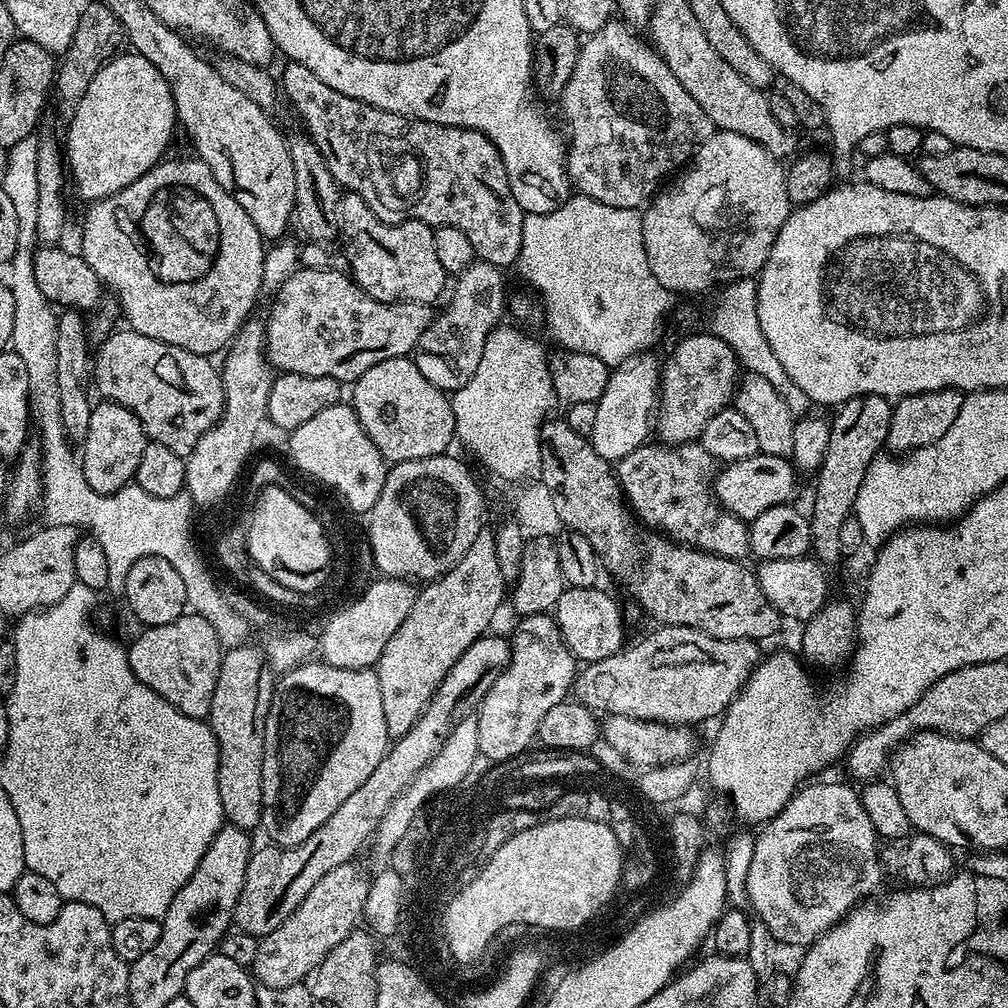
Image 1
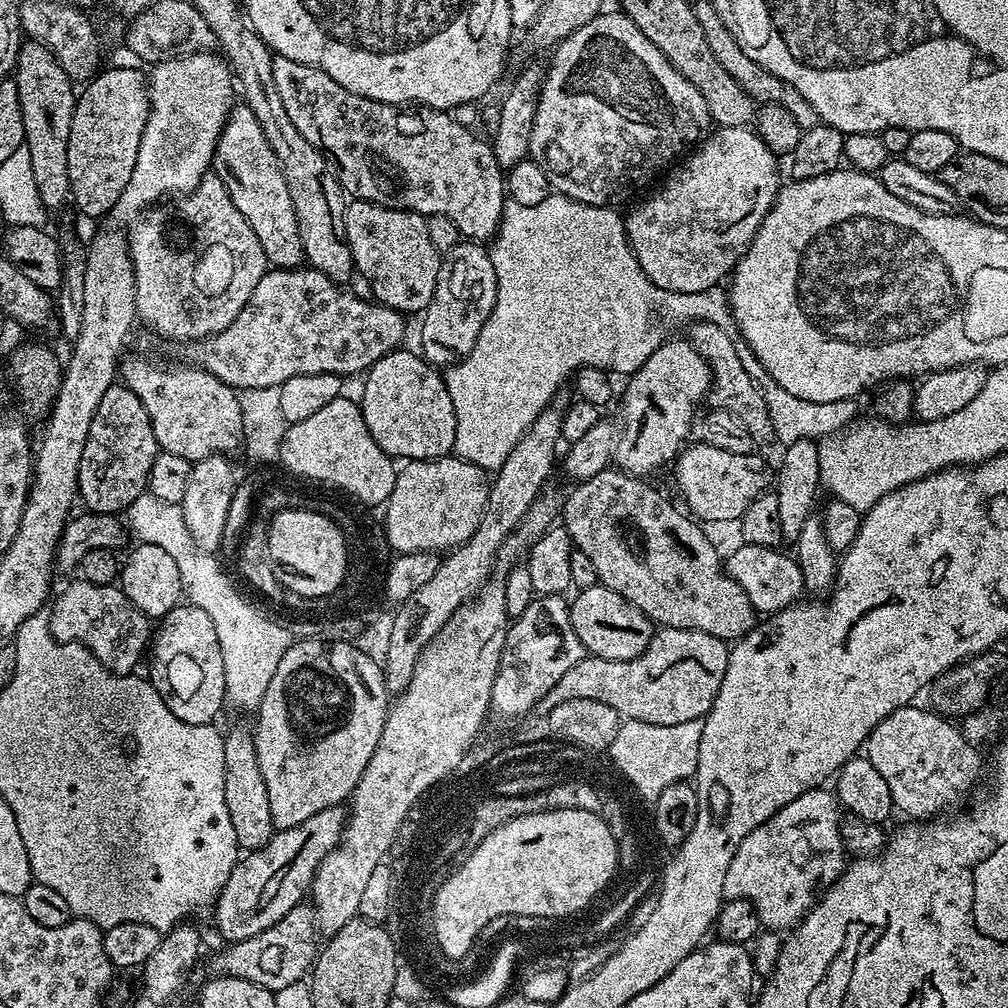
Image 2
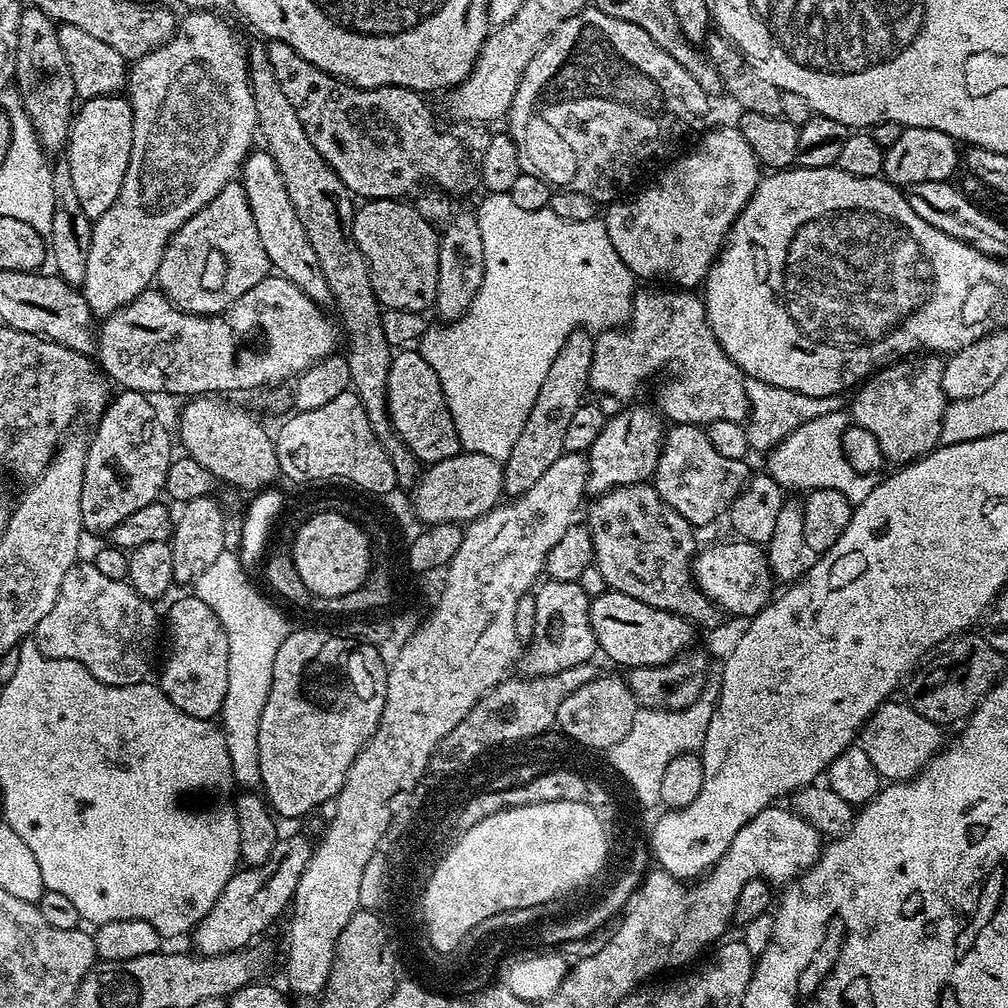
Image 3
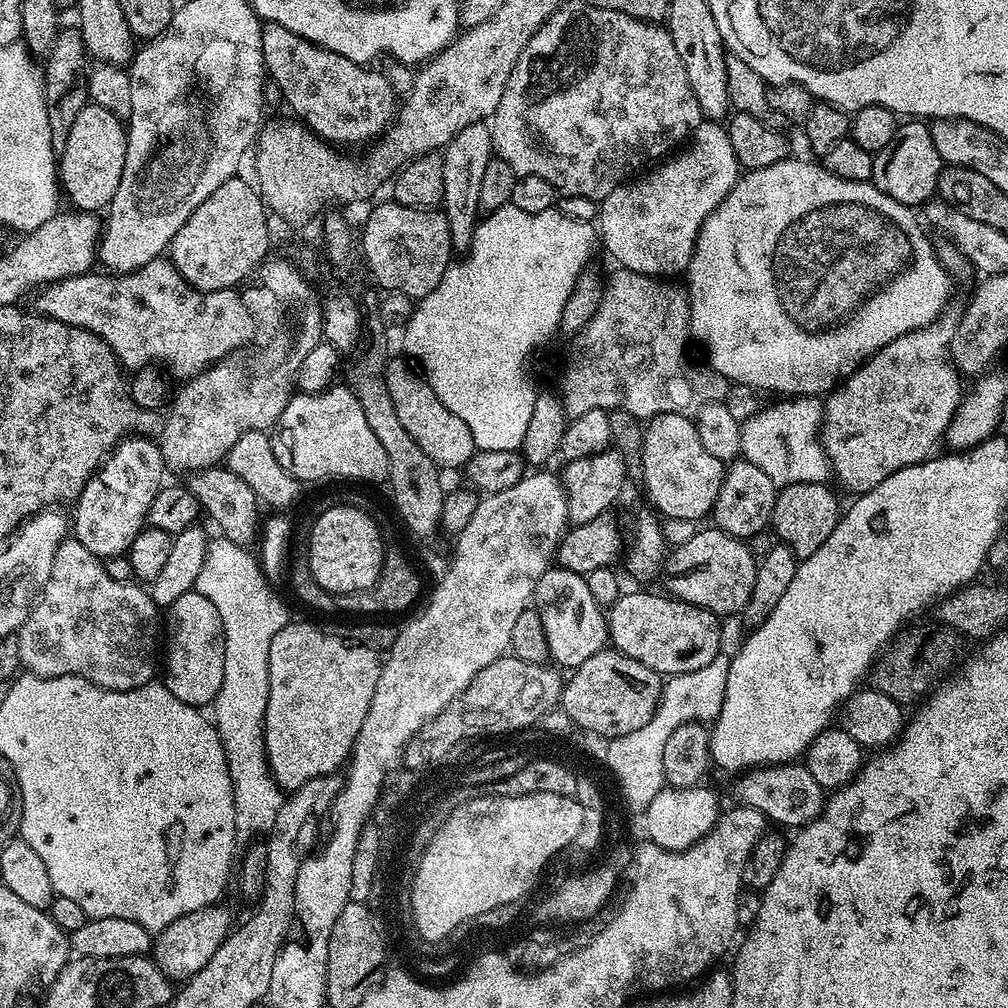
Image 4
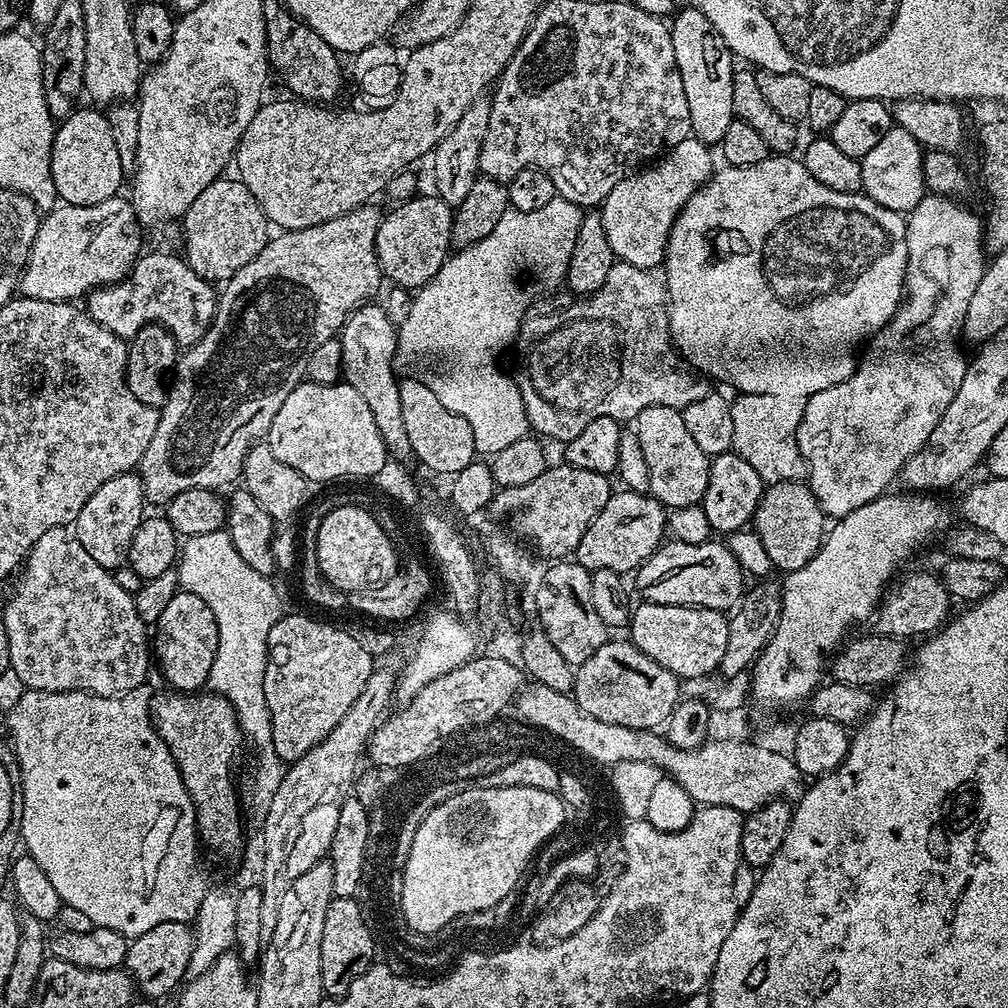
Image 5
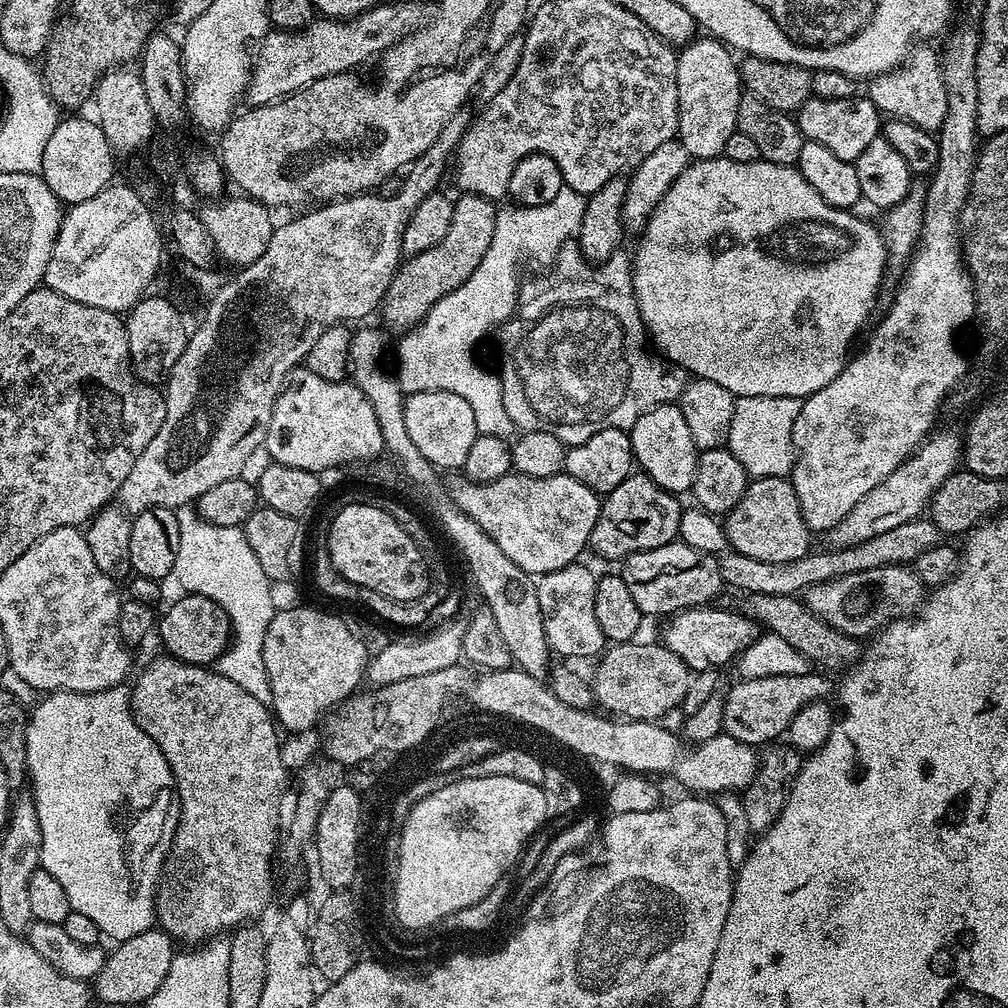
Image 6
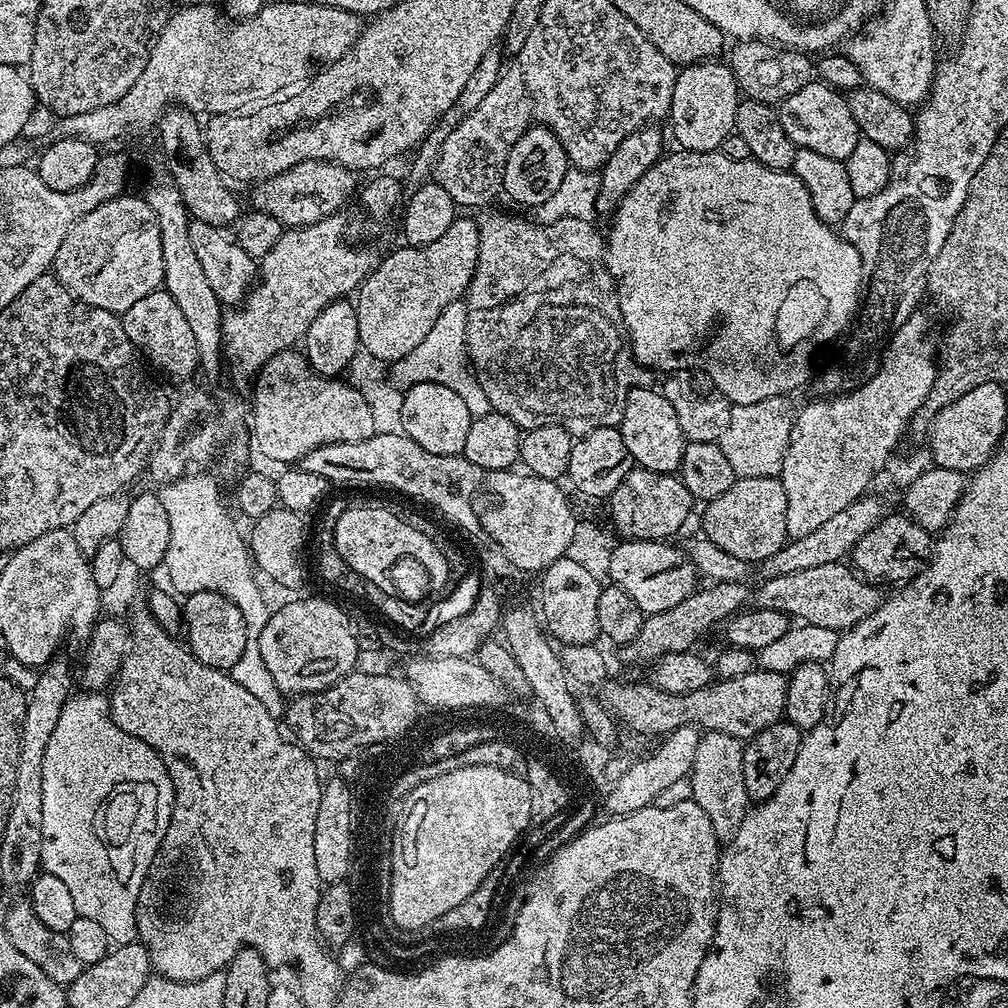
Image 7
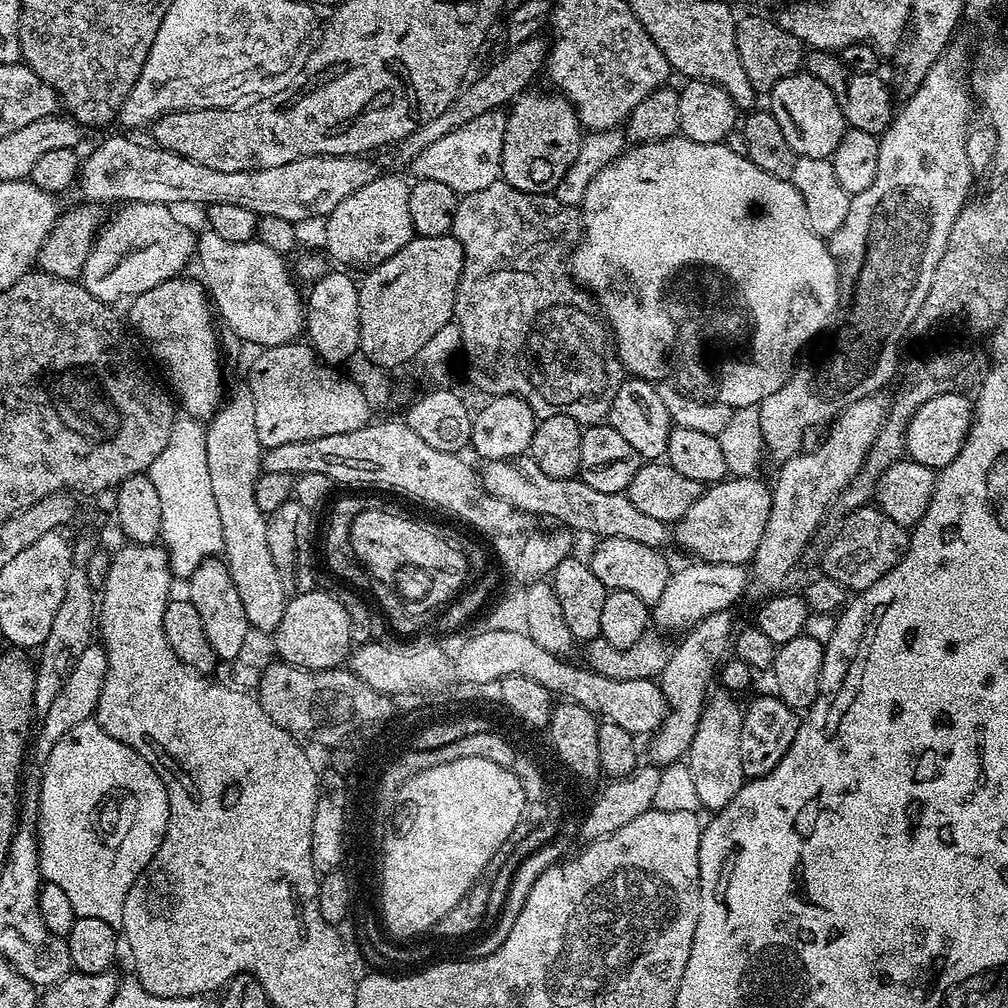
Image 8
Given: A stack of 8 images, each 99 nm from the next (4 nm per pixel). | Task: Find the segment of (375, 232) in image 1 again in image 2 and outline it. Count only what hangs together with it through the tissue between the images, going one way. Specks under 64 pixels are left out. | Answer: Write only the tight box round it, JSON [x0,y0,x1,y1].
[344,198,442,313]

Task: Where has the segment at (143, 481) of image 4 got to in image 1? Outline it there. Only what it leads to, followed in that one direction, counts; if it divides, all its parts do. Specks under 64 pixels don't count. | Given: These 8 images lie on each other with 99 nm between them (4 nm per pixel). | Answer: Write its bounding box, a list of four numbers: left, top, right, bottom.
[82,402,150,496]

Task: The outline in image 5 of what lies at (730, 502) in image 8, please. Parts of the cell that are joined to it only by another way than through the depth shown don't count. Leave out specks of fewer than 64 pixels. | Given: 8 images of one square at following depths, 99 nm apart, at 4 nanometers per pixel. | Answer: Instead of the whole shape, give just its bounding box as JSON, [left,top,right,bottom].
[751,480,826,574]

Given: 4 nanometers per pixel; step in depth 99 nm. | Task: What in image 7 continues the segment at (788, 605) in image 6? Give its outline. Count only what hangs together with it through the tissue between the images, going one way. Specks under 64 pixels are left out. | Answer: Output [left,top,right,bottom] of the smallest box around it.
[619,581,750,666]

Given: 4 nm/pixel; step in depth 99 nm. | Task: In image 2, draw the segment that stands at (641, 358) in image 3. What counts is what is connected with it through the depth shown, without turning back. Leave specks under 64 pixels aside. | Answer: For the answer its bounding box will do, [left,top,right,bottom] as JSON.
[686,320,773,445]

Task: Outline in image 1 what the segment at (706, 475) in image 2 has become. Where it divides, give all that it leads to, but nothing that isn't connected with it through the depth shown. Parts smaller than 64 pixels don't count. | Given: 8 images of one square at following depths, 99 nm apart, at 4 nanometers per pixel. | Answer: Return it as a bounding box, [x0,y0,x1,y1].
[714,454,798,522]

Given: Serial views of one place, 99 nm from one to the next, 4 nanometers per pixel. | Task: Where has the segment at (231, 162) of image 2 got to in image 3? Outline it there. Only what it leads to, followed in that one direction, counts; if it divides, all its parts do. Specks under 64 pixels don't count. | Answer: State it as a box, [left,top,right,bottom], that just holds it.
[242,150,331,305]

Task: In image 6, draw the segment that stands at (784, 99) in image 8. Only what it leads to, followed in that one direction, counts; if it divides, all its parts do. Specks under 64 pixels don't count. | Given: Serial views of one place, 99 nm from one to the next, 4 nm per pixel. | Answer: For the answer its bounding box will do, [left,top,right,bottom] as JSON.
[794,95,882,162]

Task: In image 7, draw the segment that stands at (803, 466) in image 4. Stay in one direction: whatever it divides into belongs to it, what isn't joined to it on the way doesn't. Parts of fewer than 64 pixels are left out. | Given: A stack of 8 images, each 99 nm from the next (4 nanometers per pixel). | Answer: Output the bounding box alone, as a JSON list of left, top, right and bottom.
[718,396,794,477]

